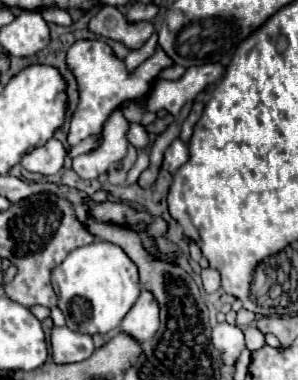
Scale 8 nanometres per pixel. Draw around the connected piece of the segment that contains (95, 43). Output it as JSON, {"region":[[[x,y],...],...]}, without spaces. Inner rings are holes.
{"region":[[[80,40],[68,50],[68,68],[74,72],[80,84],[80,102],[78,110],[72,116],[68,144],[74,146],[90,134],[102,134],[102,126],[112,110],[120,108],[126,100],[146,100],[152,92],[152,84],[158,72],[166,66],[172,66],[172,60],[158,48],[152,58],[148,58],[134,74],[126,72],[122,60],[118,60],[112,48],[102,40]]]}

